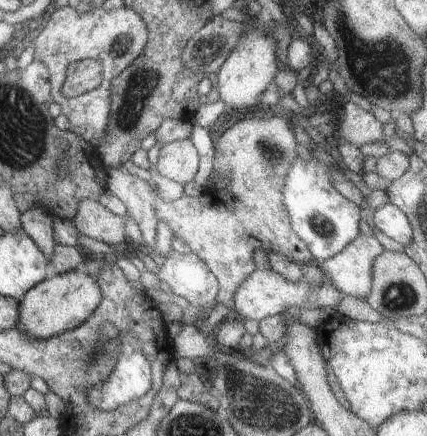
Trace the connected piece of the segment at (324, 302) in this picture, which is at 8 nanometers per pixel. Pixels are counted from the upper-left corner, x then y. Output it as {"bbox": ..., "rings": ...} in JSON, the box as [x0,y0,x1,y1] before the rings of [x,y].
{"bbox":[232,263,344,321],"rings":[[[307,263],[303,266],[302,278],[296,283],[287,280],[273,270],[255,269],[249,277],[239,284],[233,297],[232,314],[242,319],[255,319],[257,321],[264,318],[280,315],[283,311],[293,311],[296,315],[300,310],[314,308],[331,308],[344,297],[339,292],[330,278],[315,263]]]}

